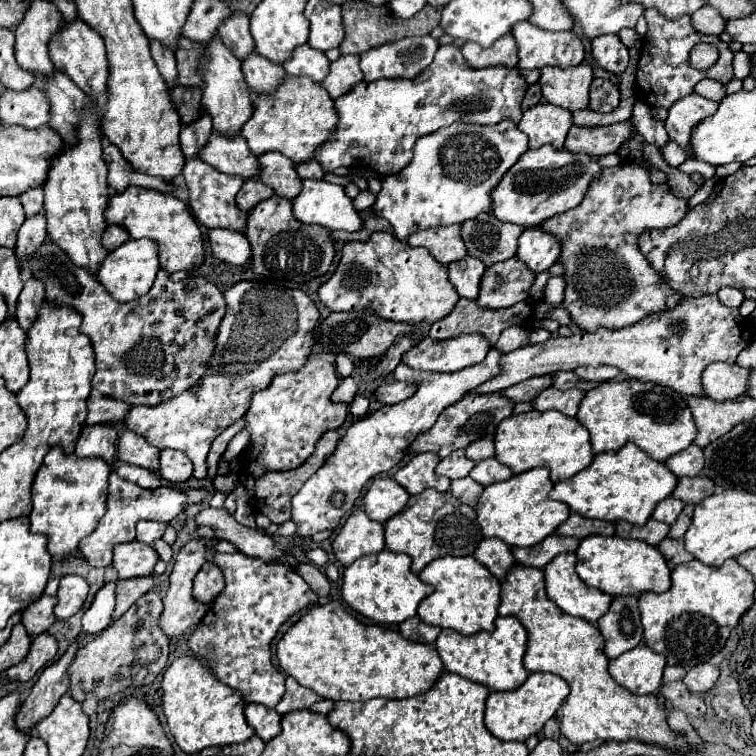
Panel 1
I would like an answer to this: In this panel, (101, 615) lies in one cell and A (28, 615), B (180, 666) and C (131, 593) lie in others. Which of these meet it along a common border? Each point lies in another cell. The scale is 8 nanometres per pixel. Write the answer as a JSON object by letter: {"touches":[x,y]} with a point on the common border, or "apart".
{"A":"apart","B":"apart","C":{"touches":[115,602]}}

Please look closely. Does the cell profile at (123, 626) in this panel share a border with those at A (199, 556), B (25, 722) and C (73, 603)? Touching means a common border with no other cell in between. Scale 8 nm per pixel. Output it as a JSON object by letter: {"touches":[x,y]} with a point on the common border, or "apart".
{"A":{"touches":[158,621]},"B":{"touches":[69,670]},"C":"apart"}

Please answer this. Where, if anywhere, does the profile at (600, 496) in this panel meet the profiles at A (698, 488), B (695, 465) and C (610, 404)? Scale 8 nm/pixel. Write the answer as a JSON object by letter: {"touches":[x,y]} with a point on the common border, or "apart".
{"A":{"touches":[674,487]},"B":{"touches":[669,470]},"C":{"touches":[636,446]}}

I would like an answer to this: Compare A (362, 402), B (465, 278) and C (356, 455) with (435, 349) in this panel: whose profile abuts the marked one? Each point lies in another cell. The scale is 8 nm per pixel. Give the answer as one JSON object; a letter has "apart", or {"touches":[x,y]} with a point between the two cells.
{"A":"apart","B":"apart","C":{"touches":[444,371]}}

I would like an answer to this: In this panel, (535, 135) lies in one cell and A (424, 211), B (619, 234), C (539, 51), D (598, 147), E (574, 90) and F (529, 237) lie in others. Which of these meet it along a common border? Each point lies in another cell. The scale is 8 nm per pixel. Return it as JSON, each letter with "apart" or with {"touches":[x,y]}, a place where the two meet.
{"A":{"touches":[524,134]},"B":"apart","C":"apart","D":{"touches":[566,135]},"E":{"touches":[557,105]},"F":"apart"}

